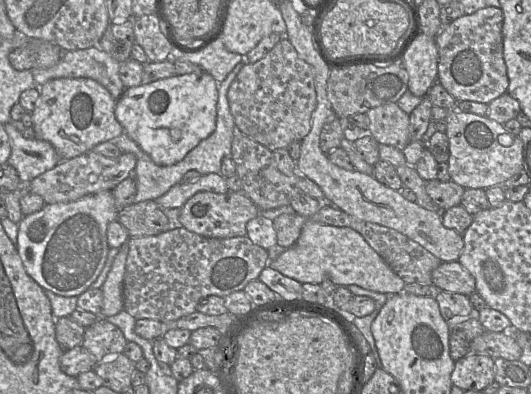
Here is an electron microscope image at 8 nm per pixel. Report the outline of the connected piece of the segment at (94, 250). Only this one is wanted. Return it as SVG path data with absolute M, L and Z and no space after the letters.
M106 190L72 202L45 204L41 210L23 216L18 224L17 250L26 272L44 290L61 296L79 296L90 288L105 264L110 249L107 227L118 214L112 191Z

